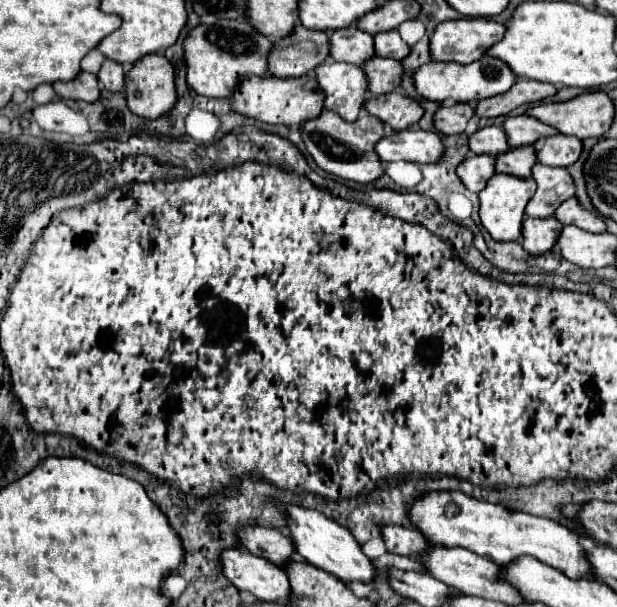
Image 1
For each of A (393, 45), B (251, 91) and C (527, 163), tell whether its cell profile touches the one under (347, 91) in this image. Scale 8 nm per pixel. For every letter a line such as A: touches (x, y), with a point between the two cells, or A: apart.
A: apart
B: touches (320, 89)
C: apart

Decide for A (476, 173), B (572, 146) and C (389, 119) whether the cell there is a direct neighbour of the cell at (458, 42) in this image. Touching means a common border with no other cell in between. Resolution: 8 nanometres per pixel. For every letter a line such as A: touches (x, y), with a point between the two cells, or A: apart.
A: apart
B: apart
C: apart

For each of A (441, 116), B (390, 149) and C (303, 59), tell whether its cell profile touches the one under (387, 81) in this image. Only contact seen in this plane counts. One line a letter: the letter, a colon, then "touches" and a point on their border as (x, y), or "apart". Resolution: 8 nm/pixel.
A: apart
B: apart
C: apart

